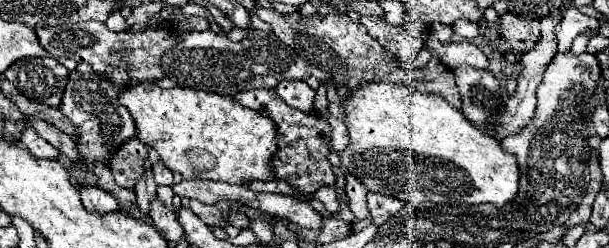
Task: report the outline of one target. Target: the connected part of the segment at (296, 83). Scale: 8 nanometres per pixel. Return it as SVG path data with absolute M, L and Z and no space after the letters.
M282 80L282 84L278 84L276 92L280 94L280 98L288 106L298 108L304 114L312 114L316 92L306 82L300 82L300 80Z

